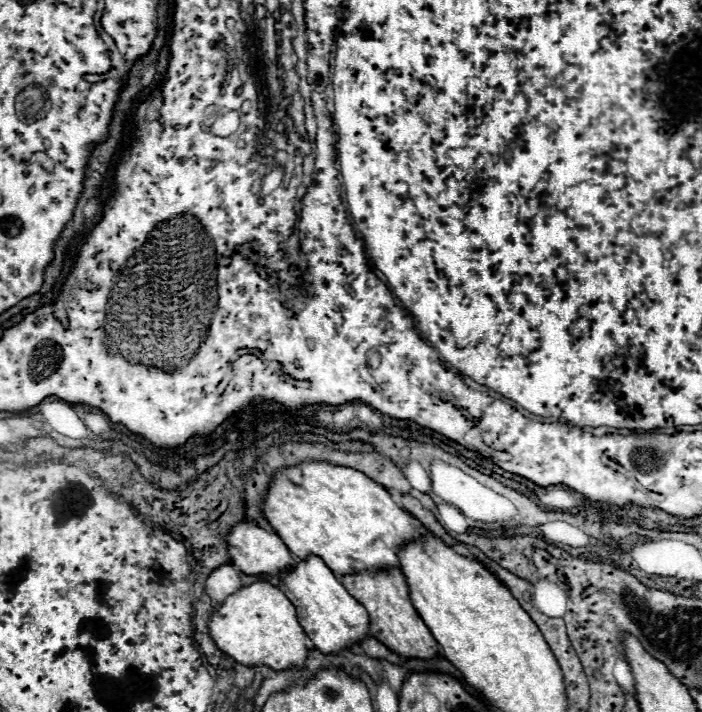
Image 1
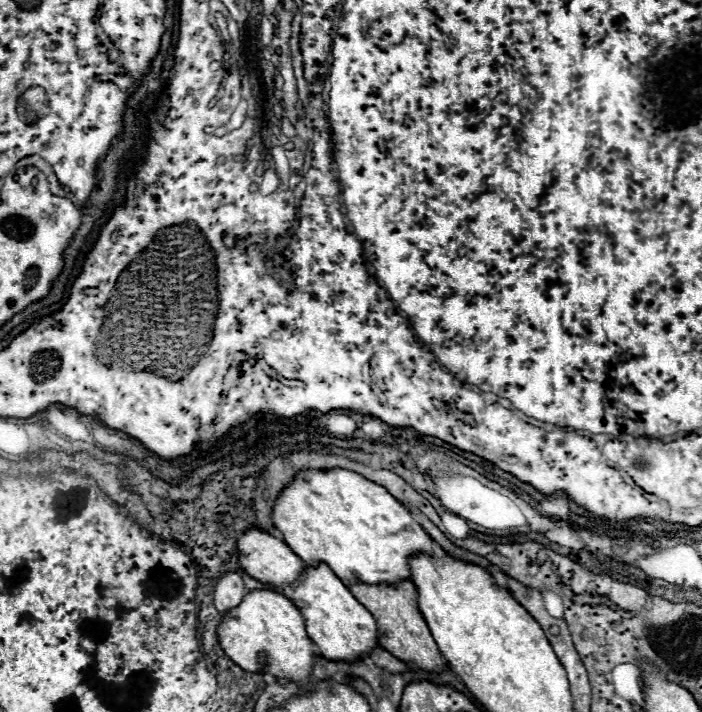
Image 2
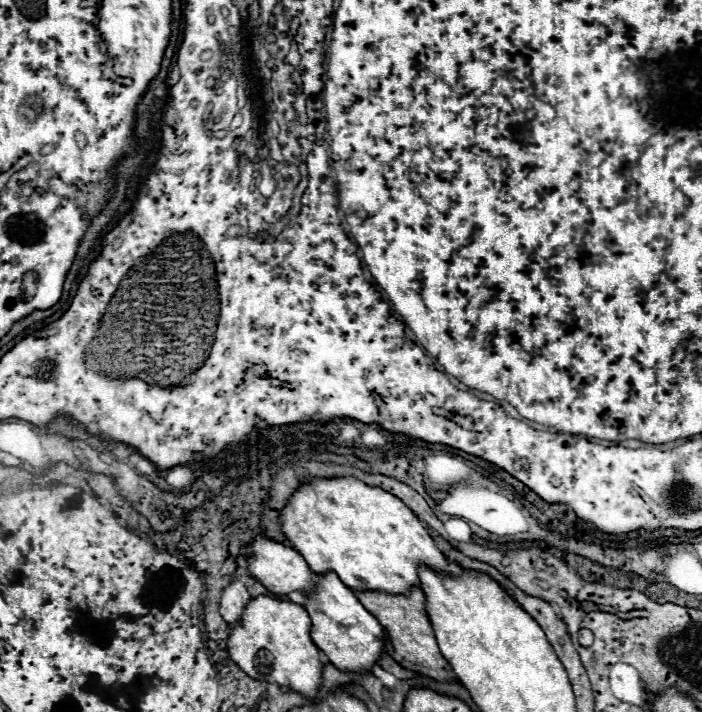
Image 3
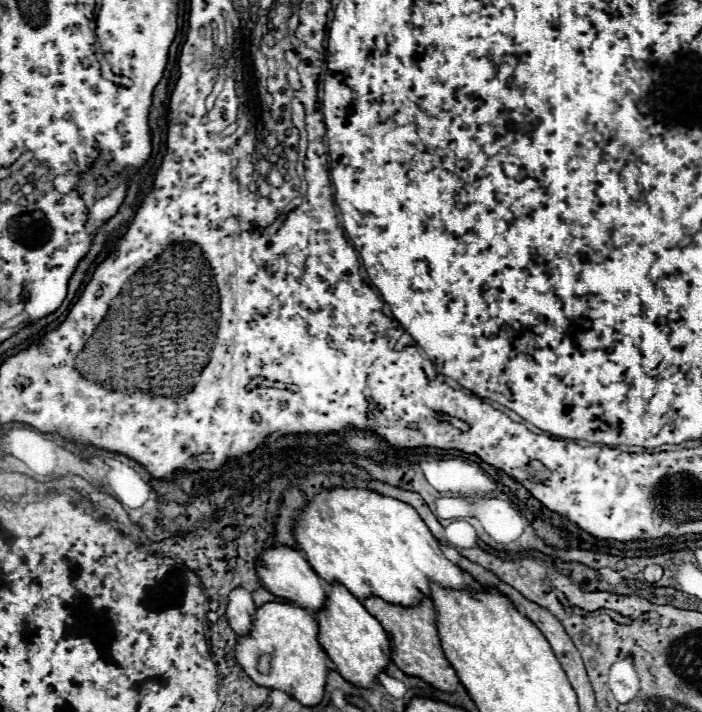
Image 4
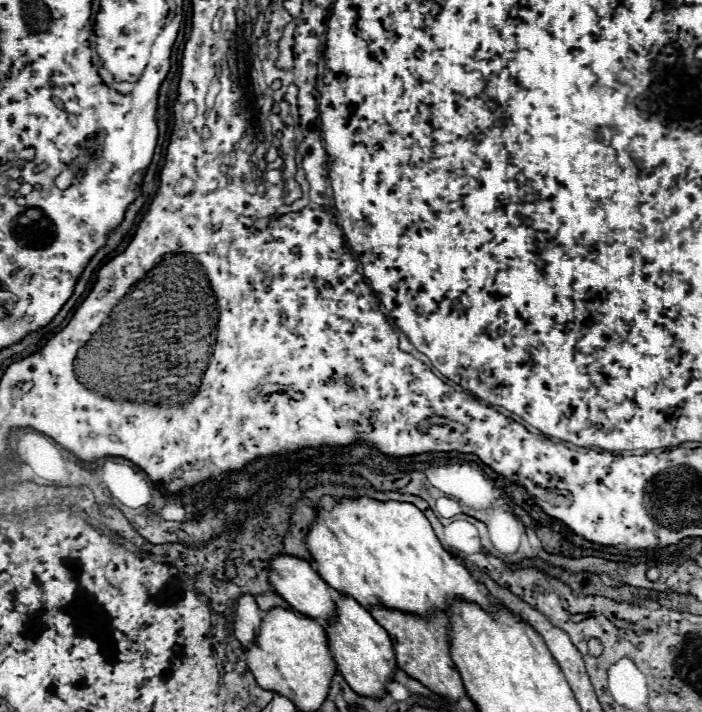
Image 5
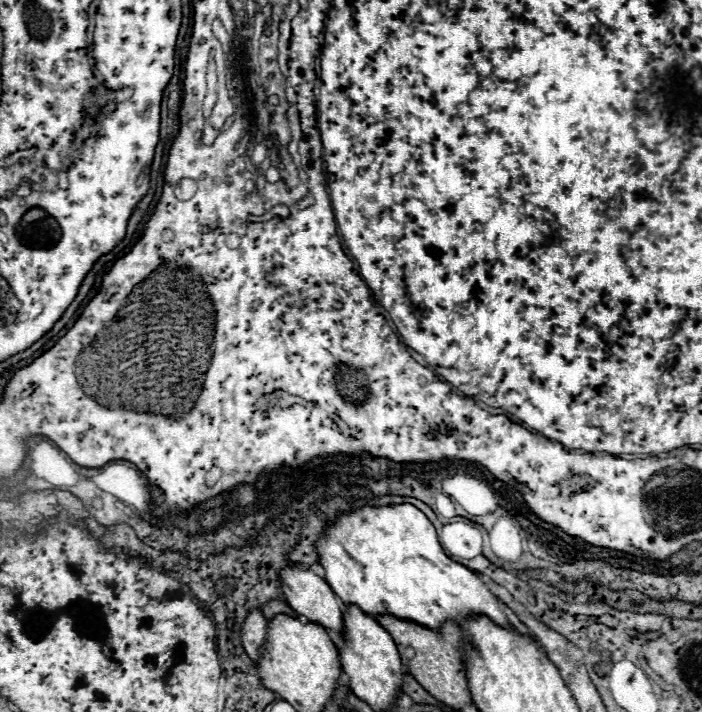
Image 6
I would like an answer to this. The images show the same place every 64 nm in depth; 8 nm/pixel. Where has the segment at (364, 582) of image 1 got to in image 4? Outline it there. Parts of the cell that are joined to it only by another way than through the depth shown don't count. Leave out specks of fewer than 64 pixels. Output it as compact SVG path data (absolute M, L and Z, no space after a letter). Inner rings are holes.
M366 598L364 600L366 610L384 626L384 630L390 636L390 650L392 650L392 660L394 664L408 676L418 676L424 682L428 682L430 686L442 690L442 692L450 692L454 694L460 686L460 680L452 668L452 664L448 662L448 658L444 656L442 644L440 644L440 636L438 636L438 626L436 626L436 608L432 604L432 600L422 600L418 606L414 608L404 608L404 606L396 606L396 604L388 604L382 598Z

